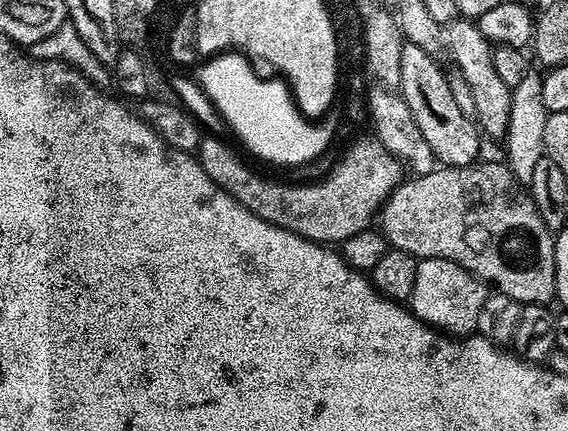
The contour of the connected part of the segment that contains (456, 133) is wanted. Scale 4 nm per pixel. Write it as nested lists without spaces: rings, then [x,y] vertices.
[[[405,43],[398,88],[437,161],[450,168],[464,168],[467,164],[477,163],[482,132],[473,117],[462,114],[458,102],[454,102],[454,94],[450,94],[449,77],[444,76],[443,70],[436,64],[439,64],[437,57],[426,54],[426,50],[421,50],[419,46]]]

